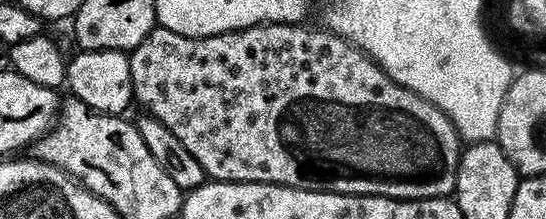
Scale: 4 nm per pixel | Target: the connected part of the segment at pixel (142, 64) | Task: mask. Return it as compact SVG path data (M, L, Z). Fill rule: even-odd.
M305 22L300 24L256 24L250 28L240 28L234 32L220 32L214 36L184 36L183 34L175 34L175 30L167 30L160 26L155 27L151 30L151 34L147 34L147 38L143 38L143 42L139 42L139 46L135 46L133 51L128 53L133 99L138 105L141 103L145 107L142 109L148 115L154 116L159 122L163 122L163 126L167 126L167 130L171 130L171 134L175 134L175 138L179 138L179 142L183 142L184 148L194 156L195 162L199 162L199 166L203 166L206 177L213 182L224 182L226 184L281 184L285 188L306 188L312 192L338 192L348 196L386 196L396 200L426 200L427 198L439 198L440 196L452 197L457 187L457 167L461 161L463 141L458 136L457 128L451 122L451 118L447 118L447 114L443 114L443 110L439 110L439 106L435 106L430 102L427 96L415 94L411 90L407 90L399 82L395 82L364 50L357 48L349 40L344 40L342 36L336 36L335 33L326 30L324 27L321 27L322 29L308 28L307 25L308 23Z

